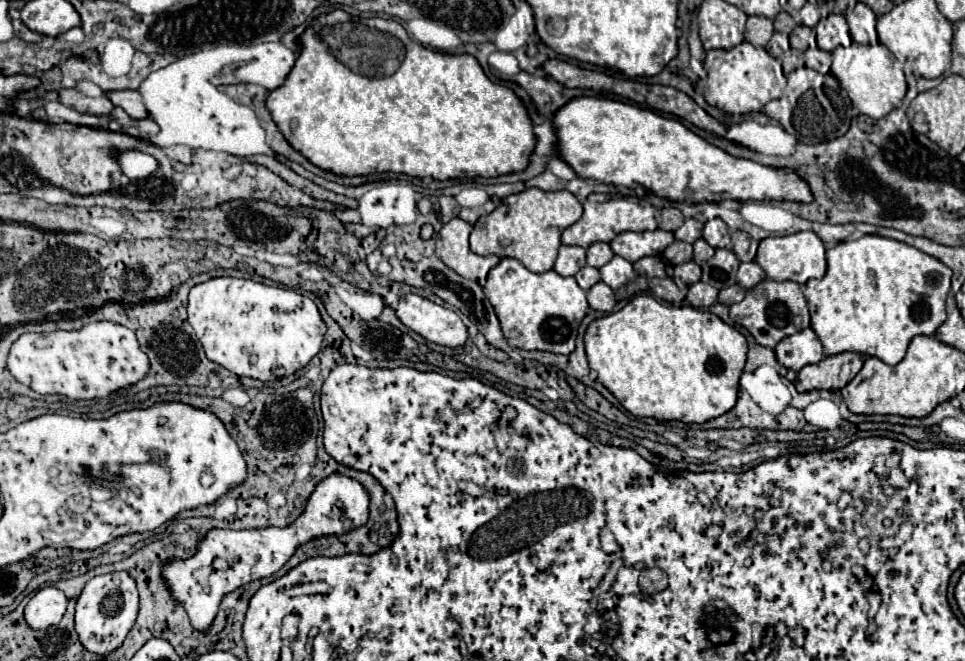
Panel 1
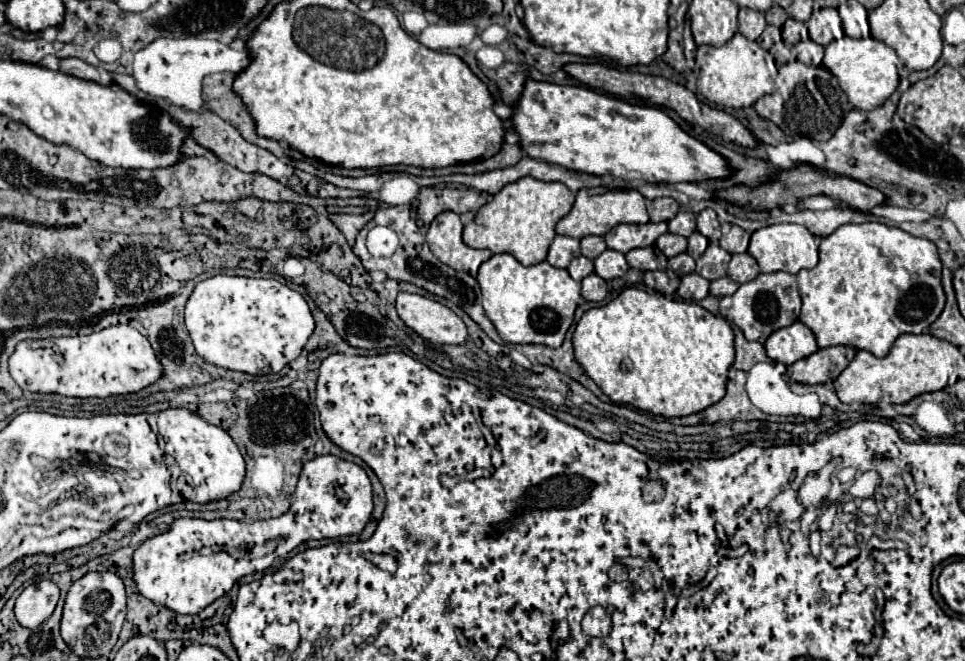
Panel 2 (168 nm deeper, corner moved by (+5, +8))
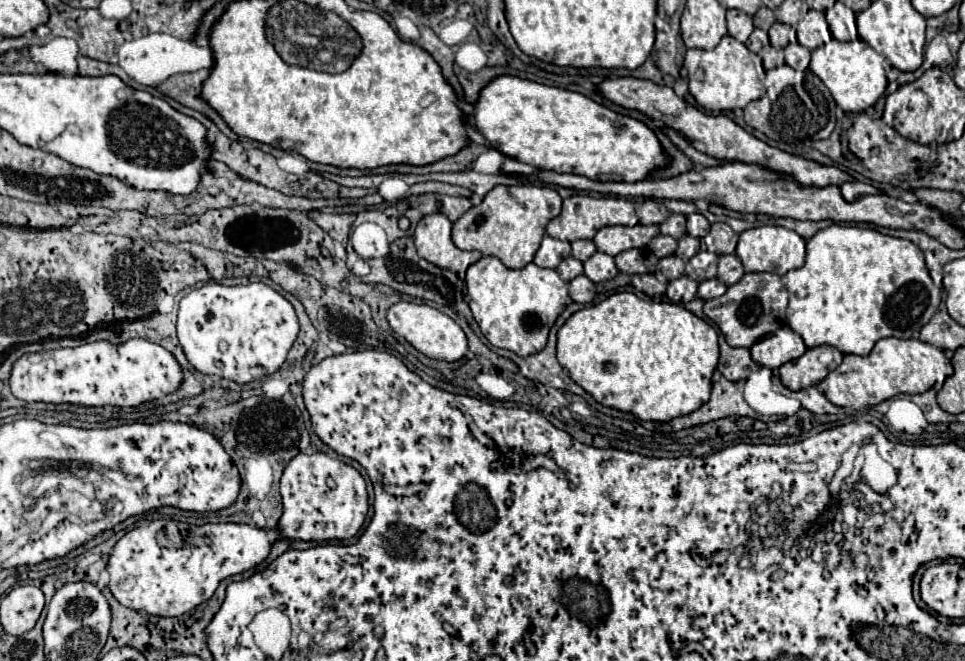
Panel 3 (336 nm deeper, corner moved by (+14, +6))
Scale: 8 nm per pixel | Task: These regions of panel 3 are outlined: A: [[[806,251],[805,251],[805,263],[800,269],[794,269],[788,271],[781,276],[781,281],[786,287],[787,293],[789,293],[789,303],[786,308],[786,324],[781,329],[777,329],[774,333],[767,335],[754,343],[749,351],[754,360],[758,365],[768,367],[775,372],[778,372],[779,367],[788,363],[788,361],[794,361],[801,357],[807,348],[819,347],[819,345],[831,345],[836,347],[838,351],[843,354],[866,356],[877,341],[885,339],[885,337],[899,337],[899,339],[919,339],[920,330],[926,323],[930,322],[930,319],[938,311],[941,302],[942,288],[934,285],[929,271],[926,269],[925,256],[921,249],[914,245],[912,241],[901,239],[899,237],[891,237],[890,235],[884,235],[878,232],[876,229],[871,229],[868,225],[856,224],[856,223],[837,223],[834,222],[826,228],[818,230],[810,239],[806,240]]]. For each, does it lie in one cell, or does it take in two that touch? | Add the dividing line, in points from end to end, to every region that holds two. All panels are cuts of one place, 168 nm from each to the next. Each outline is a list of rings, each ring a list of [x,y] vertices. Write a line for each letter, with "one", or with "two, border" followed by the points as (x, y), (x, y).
A: two, border (785, 326), (789, 326), (807, 347)

